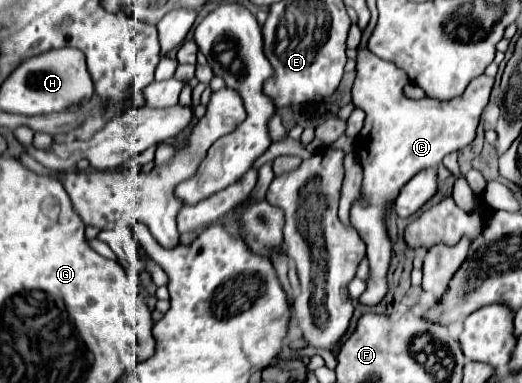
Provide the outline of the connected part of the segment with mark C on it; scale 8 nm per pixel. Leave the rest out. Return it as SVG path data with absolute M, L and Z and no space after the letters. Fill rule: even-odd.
M357 50L357 78L355 84L351 88L353 94L353 104L365 110L365 126L359 134L359 138L355 140L355 152L359 154L361 166L363 166L363 184L361 184L361 198L353 202L351 206L351 224L357 228L357 232L361 234L361 238L367 244L367 258L371 264L371 278L367 280L367 292L361 294L359 302L361 304L379 304L387 292L387 282L385 282L385 274L389 268L389 258L391 258L391 238L387 232L387 212L391 210L391 206L397 200L399 190L419 172L425 168L437 168L437 164L443 160L443 156L447 156L449 152L457 152L461 148L465 148L469 142L473 142L477 126L479 126L479 118L483 108L489 102L489 94L493 88L493 78L489 76L477 76L475 80L471 80L471 84L467 86L467 90L451 100L433 100L433 98L421 98L421 100L413 100L407 98L403 94L403 86L405 86L405 72L399 70L395 64L379 60L375 54L371 54L369 50Z

